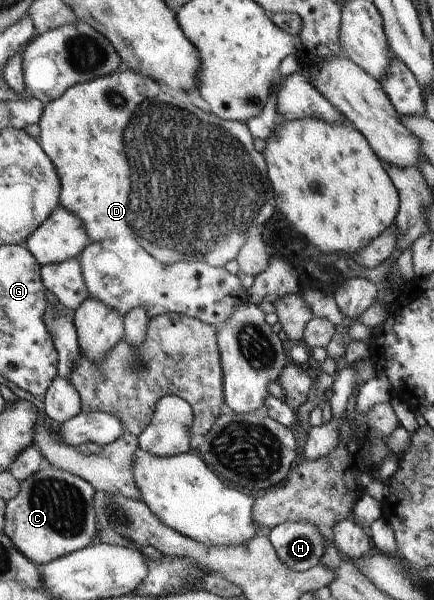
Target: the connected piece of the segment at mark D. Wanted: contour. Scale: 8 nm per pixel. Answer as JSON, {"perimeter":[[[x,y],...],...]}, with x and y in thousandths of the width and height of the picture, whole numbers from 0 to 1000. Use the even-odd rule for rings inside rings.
{"perimeter":[[[270,117],[265,122],[164,143],[138,163],[101,173],[88,207],[94,215],[90,240],[131,278],[143,302],[138,343],[177,357],[194,368],[207,402],[283,402],[293,408],[320,405],[334,418],[380,440],[445,433],[445,428],[486,415],[505,392],[518,392],[528,385],[555,392],[601,387],[636,347],[657,357],[666,375],[680,378],[696,392],[696,398],[707,398],[714,407],[730,410],[737,422],[813,422],[836,415],[896,377],[910,375],[910,358],[915,348],[922,348],[922,325],[915,325],[912,307],[901,305],[899,292],[887,288],[848,232],[804,202],[758,205],[753,200],[724,195],[652,200],[636,207],[629,222],[613,230],[608,252],[592,255],[583,248],[585,228],[578,228],[574,215],[560,203],[512,200],[491,188],[472,188],[435,170],[435,162],[422,155],[399,162],[380,155],[350,132],[334,132],[302,118]]]}

